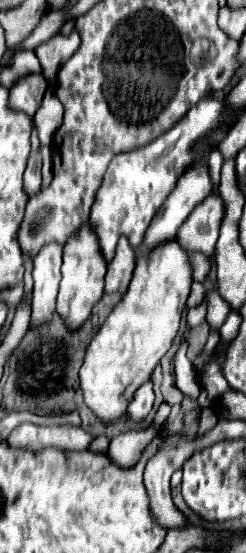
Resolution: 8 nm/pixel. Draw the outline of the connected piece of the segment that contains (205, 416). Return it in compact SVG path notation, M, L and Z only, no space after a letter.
M208 408L202 410L199 419L199 429L198 433L206 433L213 429L218 422L218 418L215 414Z

